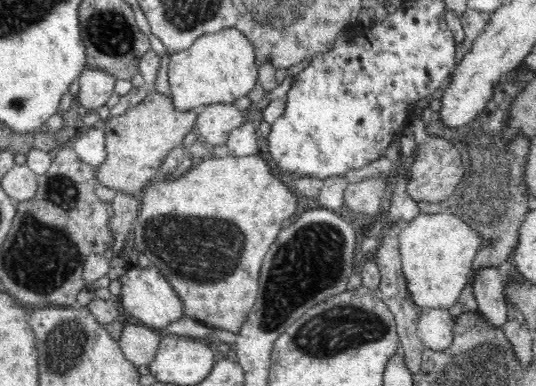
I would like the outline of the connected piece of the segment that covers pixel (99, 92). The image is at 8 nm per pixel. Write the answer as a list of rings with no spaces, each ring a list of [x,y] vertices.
[[[86,69],[78,77],[78,103],[89,111],[94,111],[114,93],[115,77],[99,69]]]

